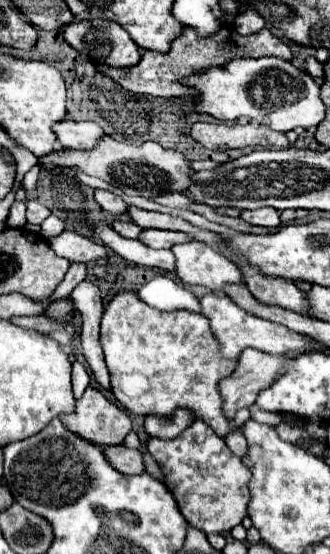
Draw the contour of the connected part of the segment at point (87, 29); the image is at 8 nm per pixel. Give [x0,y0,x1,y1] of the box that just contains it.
[63,20,141,68]

